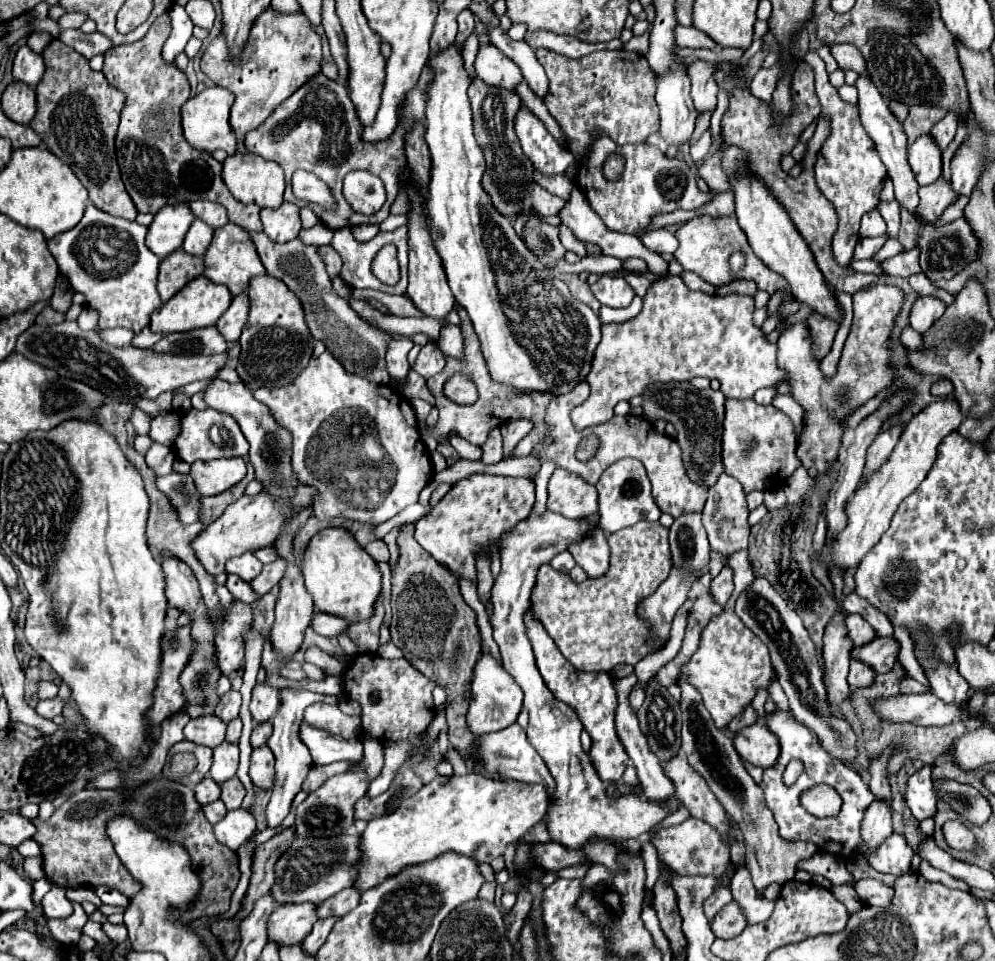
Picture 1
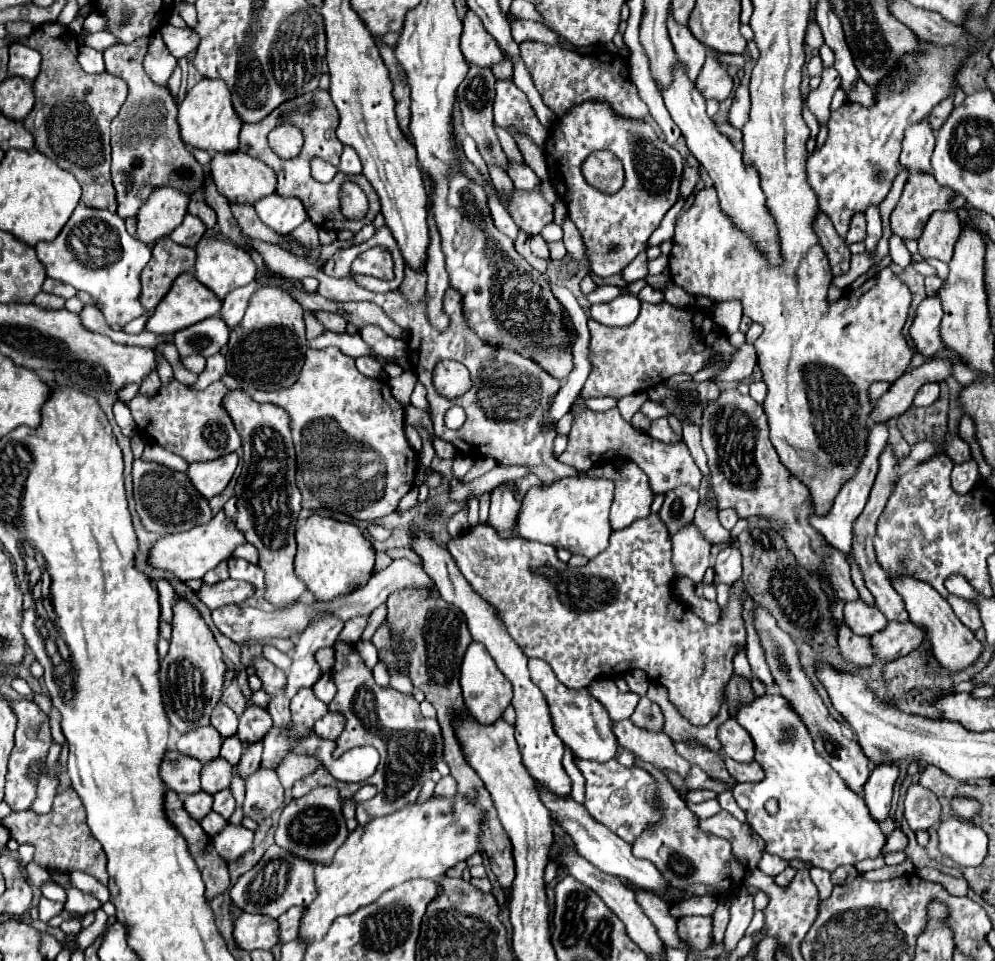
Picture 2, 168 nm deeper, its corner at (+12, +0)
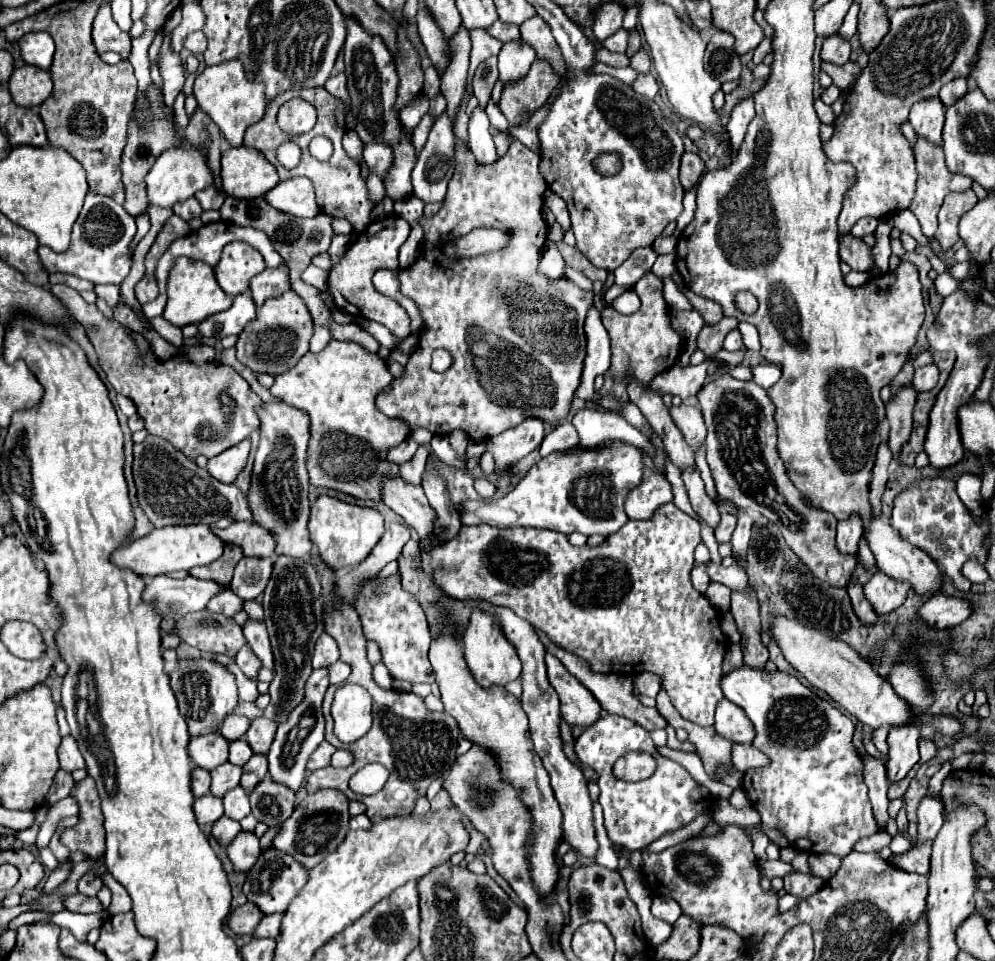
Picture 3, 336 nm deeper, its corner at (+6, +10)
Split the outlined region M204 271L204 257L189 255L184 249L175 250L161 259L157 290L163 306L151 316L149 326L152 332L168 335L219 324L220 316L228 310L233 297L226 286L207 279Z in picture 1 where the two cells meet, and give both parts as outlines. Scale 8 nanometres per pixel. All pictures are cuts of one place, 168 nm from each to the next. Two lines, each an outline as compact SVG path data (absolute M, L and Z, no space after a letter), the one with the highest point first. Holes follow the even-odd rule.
M184 249L175 250L161 259L157 277L157 290L163 303L182 291L194 278L204 275L203 256L188 254Z
M200 275L186 284L178 295L172 296L162 308L151 316L150 329L152 332L168 335L177 332L189 332L197 328L206 328L219 324L219 319L232 302L232 294L224 285L214 284L206 275Z

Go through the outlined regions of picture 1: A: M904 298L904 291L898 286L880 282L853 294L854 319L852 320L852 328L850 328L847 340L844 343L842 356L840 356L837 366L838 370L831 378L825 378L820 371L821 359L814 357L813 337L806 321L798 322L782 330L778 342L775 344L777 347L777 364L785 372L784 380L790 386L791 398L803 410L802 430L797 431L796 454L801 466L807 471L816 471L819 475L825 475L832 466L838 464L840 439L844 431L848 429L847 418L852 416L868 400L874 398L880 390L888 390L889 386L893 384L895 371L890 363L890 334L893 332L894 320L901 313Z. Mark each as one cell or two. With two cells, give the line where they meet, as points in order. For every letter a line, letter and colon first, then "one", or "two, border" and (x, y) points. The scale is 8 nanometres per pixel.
A: one

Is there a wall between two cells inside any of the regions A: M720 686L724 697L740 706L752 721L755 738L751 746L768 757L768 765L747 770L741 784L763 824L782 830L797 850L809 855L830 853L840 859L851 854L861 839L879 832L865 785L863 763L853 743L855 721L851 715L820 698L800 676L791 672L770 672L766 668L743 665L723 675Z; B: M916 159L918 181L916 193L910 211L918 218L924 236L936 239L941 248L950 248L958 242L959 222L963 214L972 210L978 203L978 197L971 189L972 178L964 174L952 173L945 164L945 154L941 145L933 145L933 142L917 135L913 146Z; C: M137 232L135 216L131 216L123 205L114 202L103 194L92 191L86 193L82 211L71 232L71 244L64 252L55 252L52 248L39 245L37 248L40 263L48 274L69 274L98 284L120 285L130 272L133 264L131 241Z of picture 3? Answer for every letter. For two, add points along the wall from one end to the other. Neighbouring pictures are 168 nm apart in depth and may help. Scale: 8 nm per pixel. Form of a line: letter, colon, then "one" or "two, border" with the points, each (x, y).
A: one
B: two, border (970, 188), (952, 191), (943, 200), (936, 215), (938, 225), (932, 236), (933, 238)
C: one

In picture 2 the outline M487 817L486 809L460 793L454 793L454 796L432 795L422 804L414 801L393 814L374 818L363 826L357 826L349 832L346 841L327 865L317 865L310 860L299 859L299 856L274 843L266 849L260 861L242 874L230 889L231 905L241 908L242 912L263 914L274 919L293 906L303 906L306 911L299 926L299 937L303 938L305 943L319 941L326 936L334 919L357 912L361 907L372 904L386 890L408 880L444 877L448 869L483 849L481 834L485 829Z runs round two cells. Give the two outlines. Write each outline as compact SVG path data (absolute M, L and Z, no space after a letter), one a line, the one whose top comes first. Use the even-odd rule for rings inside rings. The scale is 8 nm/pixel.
M454 793L454 796L432 795L422 804L414 801L393 814L357 826L349 832L330 864L315 867L317 897L310 906L305 906L299 937L305 943L319 941L334 919L372 904L386 890L412 879L444 877L448 869L483 849L481 834L487 817L486 809Z
M274 843L266 849L260 861L251 870L242 874L230 889L231 905L241 908L242 912L263 914L274 919L293 906L310 906L318 892L315 867L317 864L299 859L299 856Z

